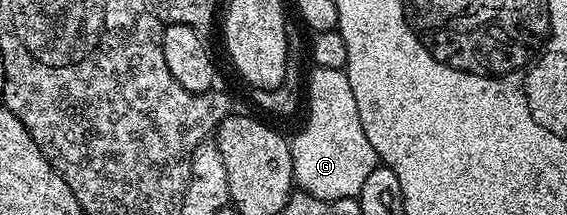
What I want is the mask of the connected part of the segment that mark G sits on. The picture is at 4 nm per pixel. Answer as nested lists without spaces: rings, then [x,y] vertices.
[[[315,67],[311,75],[311,104],[307,107],[307,124],[296,139],[290,140],[294,182],[306,194],[318,199],[354,199],[365,185],[369,173],[377,166],[377,156],[365,129],[361,129],[361,116],[357,113],[357,101],[353,101],[353,89],[349,85],[346,70],[321,69]]]

